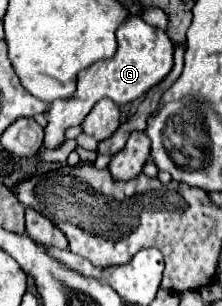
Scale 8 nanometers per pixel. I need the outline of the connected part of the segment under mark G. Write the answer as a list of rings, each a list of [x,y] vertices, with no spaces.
[[[128,16],[128,20],[124,20],[124,26],[120,26],[116,30],[116,38],[118,38],[118,52],[112,58],[108,58],[104,62],[98,60],[96,64],[92,64],[84,72],[80,72],[76,94],[68,100],[56,100],[50,106],[48,116],[46,116],[48,124],[44,128],[42,150],[58,148],[64,142],[66,130],[72,126],[80,126],[82,120],[88,116],[88,112],[100,98],[108,96],[118,106],[134,102],[136,98],[144,96],[152,86],[160,84],[172,70],[174,46],[170,46],[170,38],[166,36],[164,30],[152,28],[140,16]]]

